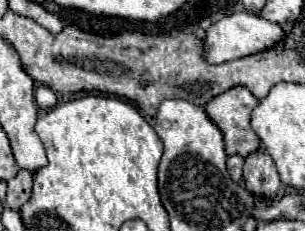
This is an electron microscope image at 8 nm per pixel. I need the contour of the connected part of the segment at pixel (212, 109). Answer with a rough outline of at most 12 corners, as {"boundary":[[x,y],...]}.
{"boundary":[[234,86],[204,106],[228,156],[260,150],[250,128],[258,100]]}

